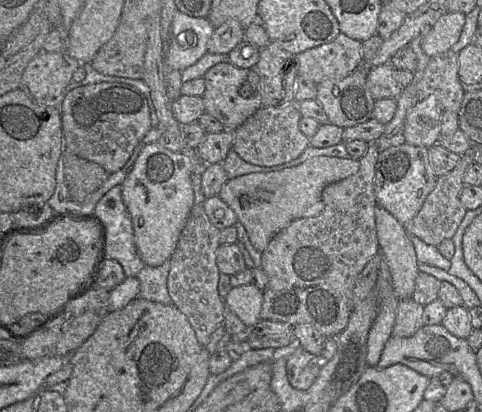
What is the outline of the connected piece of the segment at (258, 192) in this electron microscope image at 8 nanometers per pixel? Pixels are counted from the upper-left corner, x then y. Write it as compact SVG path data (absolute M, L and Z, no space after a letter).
M317 156L280 171L251 173L228 179L218 196L235 212L252 246L262 253L270 240L294 220L318 216L324 209L323 189L354 175L359 167L359 160Z

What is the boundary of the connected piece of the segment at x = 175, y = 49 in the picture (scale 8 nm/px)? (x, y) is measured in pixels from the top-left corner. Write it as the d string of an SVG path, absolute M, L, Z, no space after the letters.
M177 11L165 54L166 65L183 71L195 64L208 52L208 42L214 30L208 18L196 18Z

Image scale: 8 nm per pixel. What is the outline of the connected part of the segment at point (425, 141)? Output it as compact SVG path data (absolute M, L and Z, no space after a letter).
M434 95L414 106L406 116L403 134L405 143L430 148L440 139L444 110Z

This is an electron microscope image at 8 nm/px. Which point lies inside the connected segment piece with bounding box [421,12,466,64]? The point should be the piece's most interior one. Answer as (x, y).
(445, 32)

